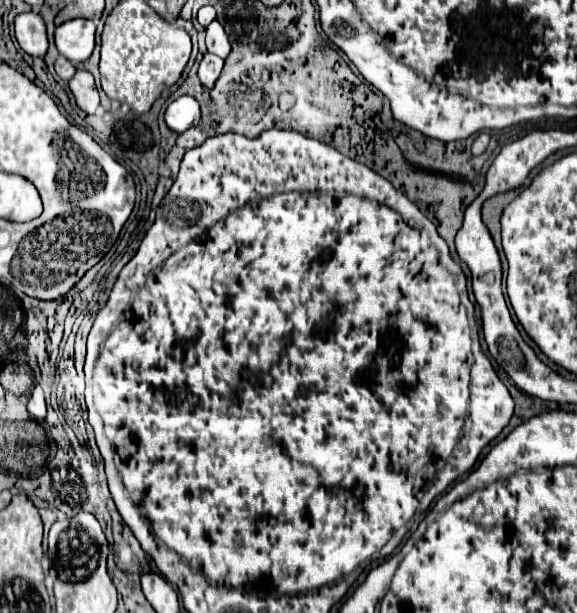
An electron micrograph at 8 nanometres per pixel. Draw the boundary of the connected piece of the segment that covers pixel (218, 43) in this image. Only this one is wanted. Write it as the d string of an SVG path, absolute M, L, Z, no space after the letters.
M213 21L209 27L207 27L207 51L213 53L213 55L219 55L219 57L227 57L229 51L231 51L231 43L221 27L219 21Z

